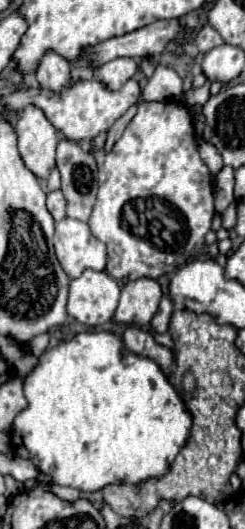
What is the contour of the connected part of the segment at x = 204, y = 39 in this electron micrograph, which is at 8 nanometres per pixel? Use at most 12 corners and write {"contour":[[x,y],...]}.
{"contour":[[202,26],[196,36],[200,52],[220,46],[222,36],[210,26]]}

